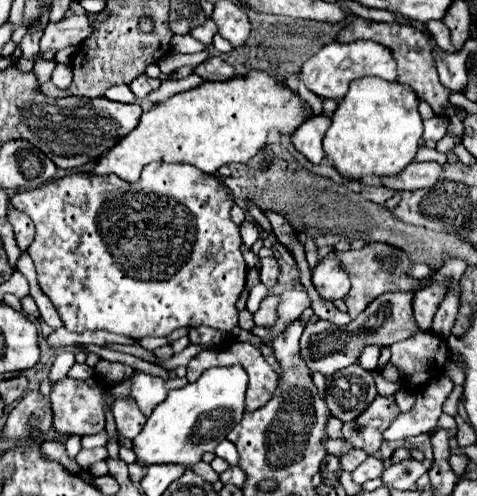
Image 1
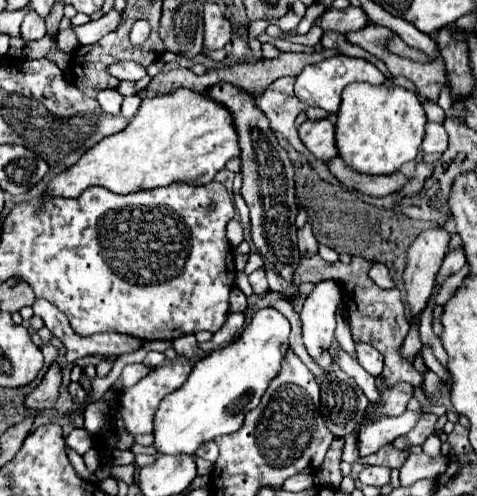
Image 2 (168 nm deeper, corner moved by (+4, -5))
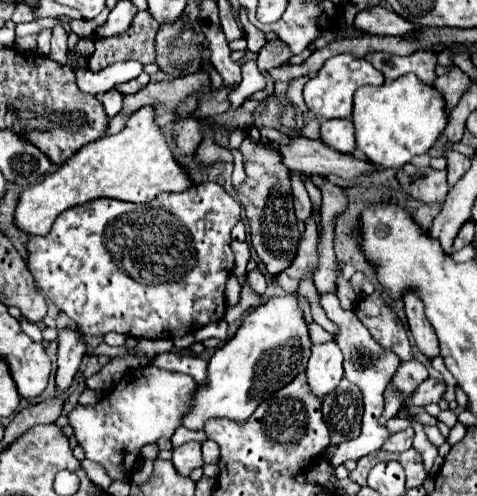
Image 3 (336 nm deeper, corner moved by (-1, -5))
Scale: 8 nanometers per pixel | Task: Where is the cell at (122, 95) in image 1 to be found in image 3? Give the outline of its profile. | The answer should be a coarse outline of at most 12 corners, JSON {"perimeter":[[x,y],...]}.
{"perimeter":[[110,89],[100,97],[108,117],[122,111],[124,95]]}

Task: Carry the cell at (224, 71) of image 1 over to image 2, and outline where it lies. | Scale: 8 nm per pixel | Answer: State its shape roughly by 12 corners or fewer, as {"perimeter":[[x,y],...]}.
{"perimeter":[[207,95],[235,119],[251,241],[293,283],[301,255],[295,179],[255,99]]}

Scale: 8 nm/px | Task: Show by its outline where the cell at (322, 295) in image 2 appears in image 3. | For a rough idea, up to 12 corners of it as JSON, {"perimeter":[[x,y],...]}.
{"perimeter":[[334,341],[312,345],[306,377],[324,399],[344,377]]}

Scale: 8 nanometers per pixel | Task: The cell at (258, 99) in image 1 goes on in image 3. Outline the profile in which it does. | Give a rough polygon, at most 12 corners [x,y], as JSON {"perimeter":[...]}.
{"perimeter":[[142,107],[24,189],[14,223],[50,231],[106,197],[148,203],[192,183]]}

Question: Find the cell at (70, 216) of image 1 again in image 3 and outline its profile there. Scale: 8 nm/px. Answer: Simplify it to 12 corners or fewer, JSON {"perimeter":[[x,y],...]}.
{"perimeter":[[218,183],[96,199],[30,237],[84,335],[176,339],[226,311]]}

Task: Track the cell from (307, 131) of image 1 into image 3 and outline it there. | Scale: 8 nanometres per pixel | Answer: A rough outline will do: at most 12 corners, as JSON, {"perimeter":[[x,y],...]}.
{"perimeter":[[350,119],[322,123],[322,141],[354,153],[356,137]]}

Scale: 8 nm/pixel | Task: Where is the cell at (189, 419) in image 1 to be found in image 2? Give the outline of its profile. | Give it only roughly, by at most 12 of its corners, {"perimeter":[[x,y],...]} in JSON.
{"perimeter":[[253,313],[155,411],[159,455],[235,433],[289,347],[289,321]]}

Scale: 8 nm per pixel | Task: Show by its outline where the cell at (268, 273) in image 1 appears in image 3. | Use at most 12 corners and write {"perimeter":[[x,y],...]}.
{"perimeter":[[258,269],[248,273],[248,285],[254,293],[266,291],[266,277]]}

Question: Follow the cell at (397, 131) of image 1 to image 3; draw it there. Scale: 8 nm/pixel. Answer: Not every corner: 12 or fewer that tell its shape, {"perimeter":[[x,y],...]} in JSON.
{"perimeter":[[408,73],[354,93],[358,149],[398,169],[448,123],[442,93]]}

